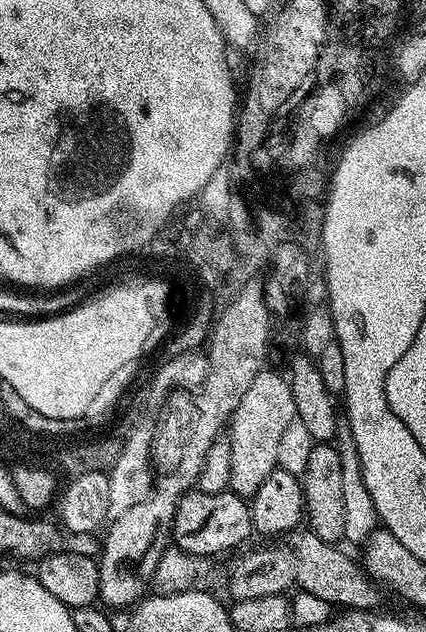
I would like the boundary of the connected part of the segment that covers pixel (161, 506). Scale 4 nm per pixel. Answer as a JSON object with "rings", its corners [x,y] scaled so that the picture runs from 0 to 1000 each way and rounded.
{"rings":[[[397,771],[387,772],[383,780],[345,785],[333,796],[308,799],[308,805],[298,805],[298,812],[279,812],[254,829],[251,839],[244,842],[244,847],[249,845],[246,859],[242,853],[232,866],[232,948],[249,962],[303,959],[310,962],[343,946],[364,900],[373,894],[383,875],[401,864],[406,826],[415,816],[418,797],[415,780],[408,780],[406,775],[411,774]]]}

